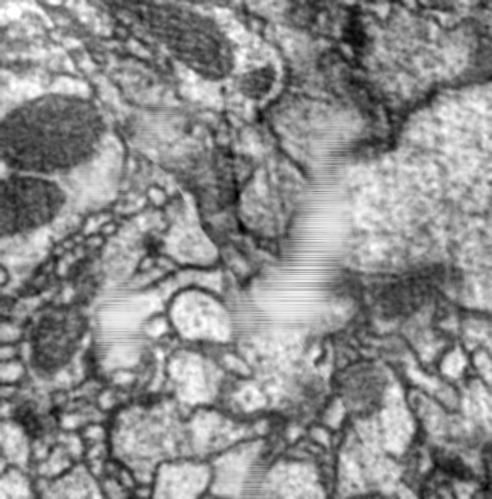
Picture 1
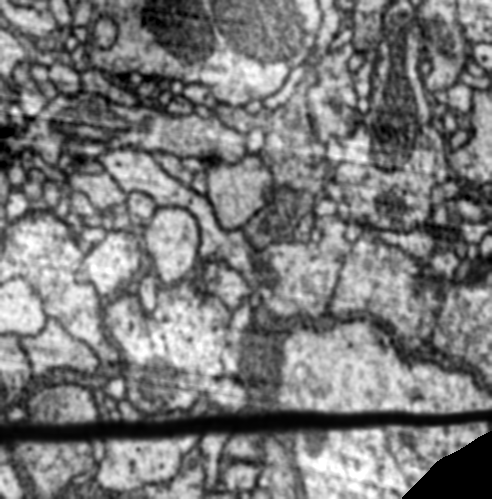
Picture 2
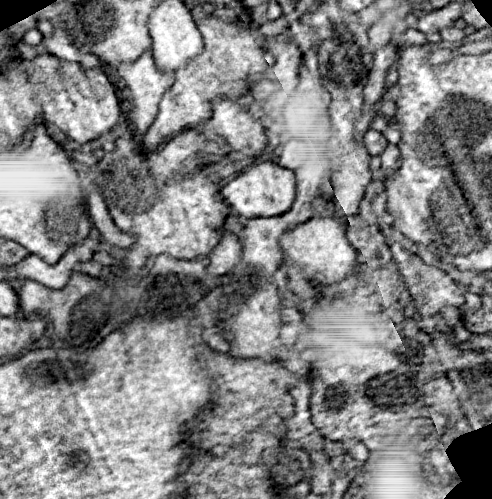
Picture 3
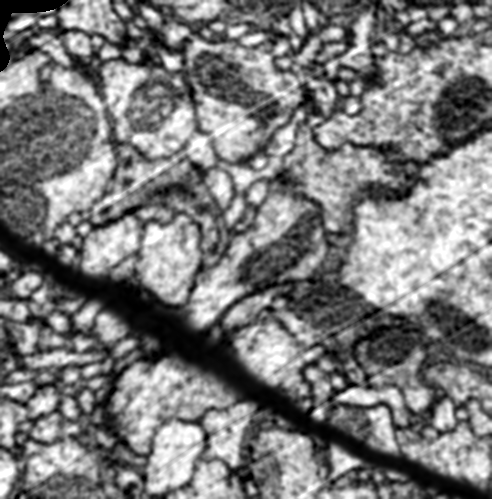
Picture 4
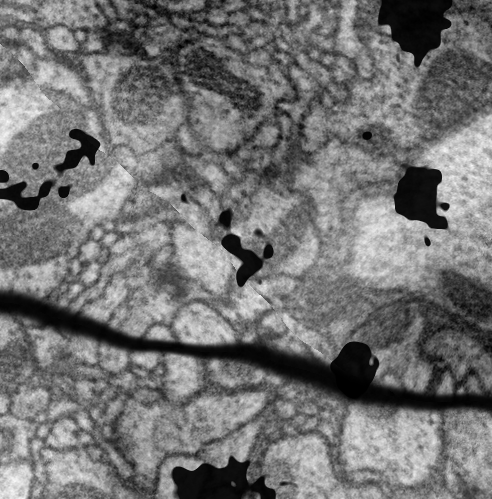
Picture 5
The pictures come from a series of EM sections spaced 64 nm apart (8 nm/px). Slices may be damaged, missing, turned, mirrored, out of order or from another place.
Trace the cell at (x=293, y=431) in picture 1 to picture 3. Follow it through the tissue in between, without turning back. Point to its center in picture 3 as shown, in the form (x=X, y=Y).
(x=123, y=148)

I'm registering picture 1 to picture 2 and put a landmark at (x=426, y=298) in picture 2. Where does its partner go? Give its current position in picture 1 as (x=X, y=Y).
(x=354, y=98)

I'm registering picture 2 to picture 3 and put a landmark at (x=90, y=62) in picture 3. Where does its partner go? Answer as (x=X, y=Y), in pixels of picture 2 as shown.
(x=20, y=407)

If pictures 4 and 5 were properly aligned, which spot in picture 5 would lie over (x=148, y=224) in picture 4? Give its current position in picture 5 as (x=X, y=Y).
(x=176, y=224)

